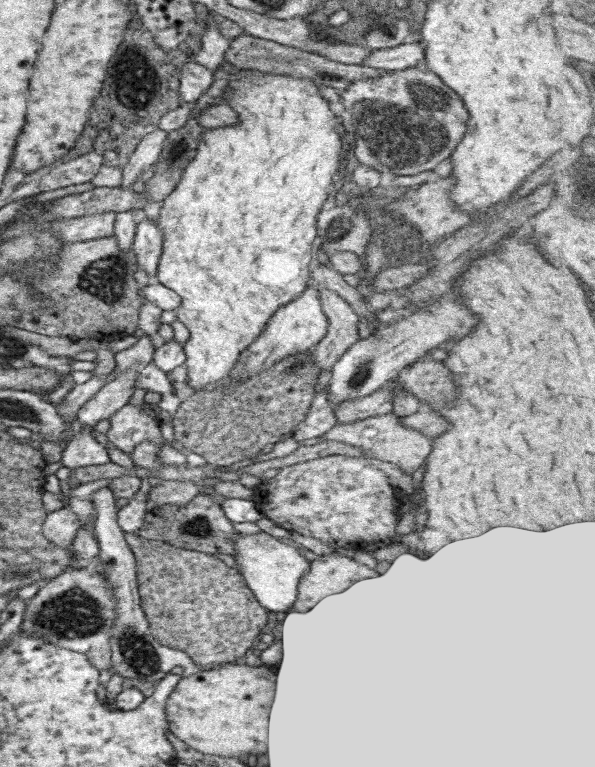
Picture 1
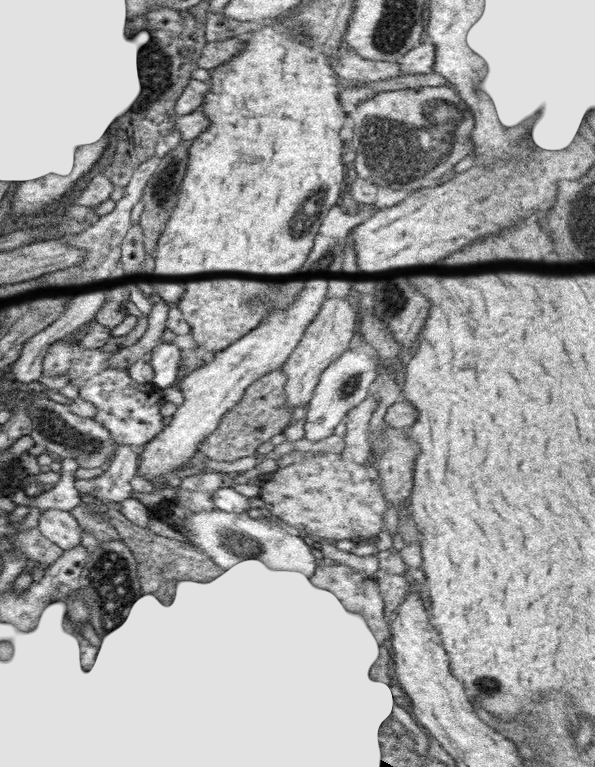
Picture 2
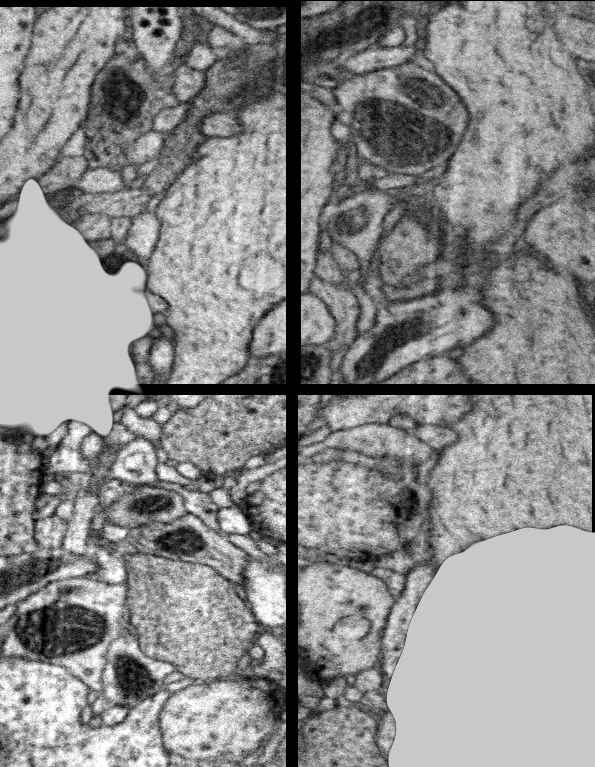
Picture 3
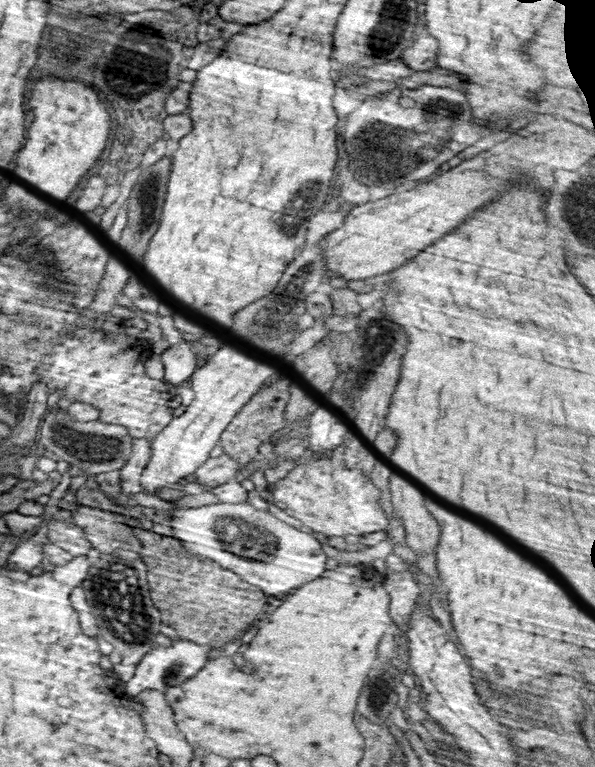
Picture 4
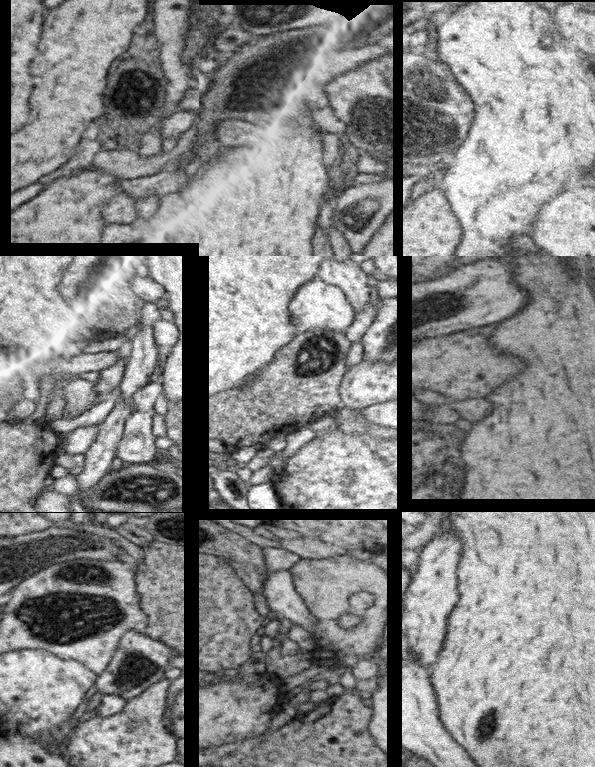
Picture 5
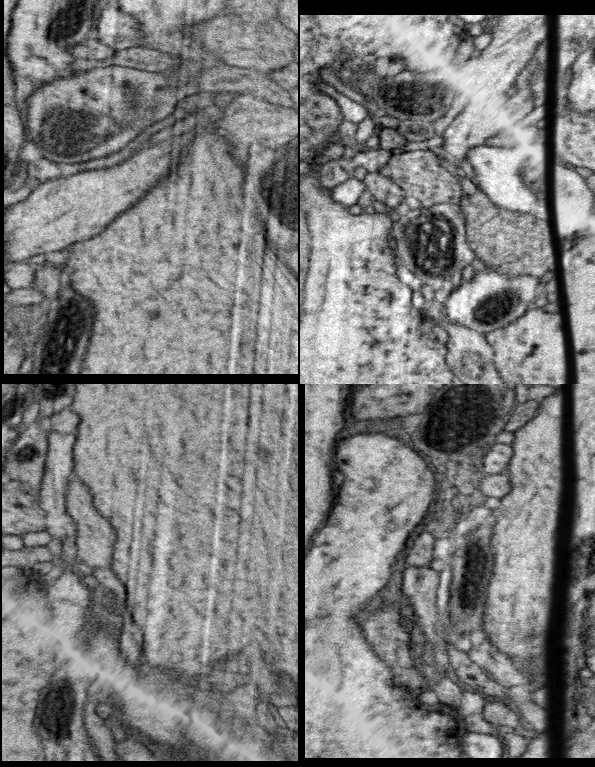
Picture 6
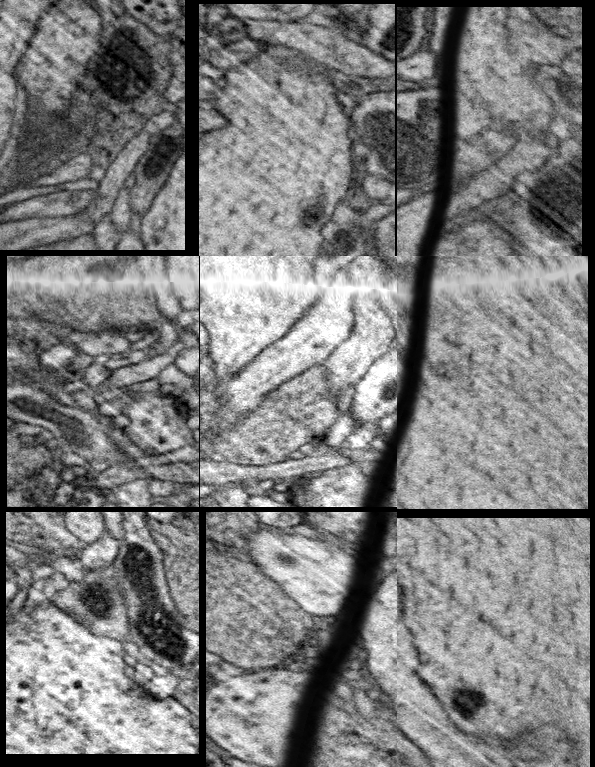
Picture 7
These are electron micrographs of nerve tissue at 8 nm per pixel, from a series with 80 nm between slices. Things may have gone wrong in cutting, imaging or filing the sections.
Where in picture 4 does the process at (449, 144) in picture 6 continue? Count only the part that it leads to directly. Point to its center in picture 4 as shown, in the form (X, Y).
(232, 376)

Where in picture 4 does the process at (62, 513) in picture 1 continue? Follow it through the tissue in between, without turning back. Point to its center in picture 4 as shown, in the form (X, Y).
(62, 533)

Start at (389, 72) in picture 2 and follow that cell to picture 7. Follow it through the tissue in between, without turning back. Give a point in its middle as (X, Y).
(319, 42)

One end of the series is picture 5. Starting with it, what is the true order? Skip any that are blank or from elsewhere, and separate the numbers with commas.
5, 3, 1, 7, 2, 4, 6

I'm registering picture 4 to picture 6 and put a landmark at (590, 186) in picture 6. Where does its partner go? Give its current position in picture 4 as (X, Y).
(320, 548)

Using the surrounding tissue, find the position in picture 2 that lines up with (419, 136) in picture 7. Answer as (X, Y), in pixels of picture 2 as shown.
(416, 133)

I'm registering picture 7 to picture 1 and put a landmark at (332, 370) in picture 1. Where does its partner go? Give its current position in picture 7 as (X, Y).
(365, 370)

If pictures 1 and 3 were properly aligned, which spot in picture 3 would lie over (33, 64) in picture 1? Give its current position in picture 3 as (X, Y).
(21, 70)

